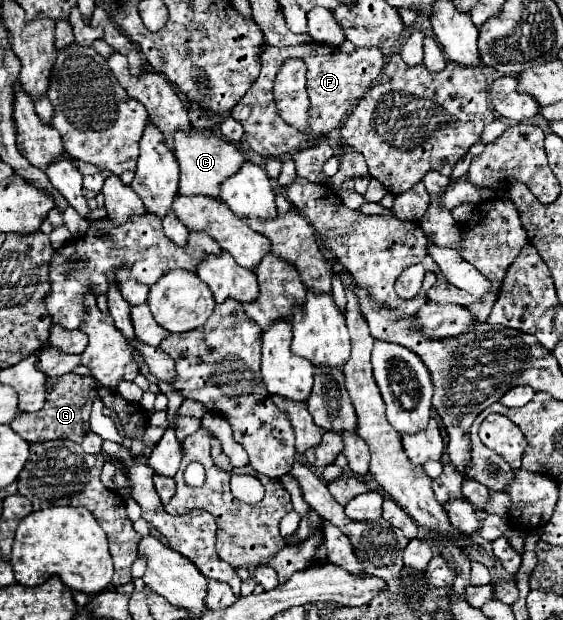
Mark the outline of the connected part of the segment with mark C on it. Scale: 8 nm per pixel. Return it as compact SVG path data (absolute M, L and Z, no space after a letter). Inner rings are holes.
M189 127L189 131L177 131L173 137L173 147L175 147L175 159L179 163L179 193L183 195L211 195L219 197L219 185L223 179L233 175L245 157L239 153L239 149L225 141L223 137L217 137L209 129L197 129Z

